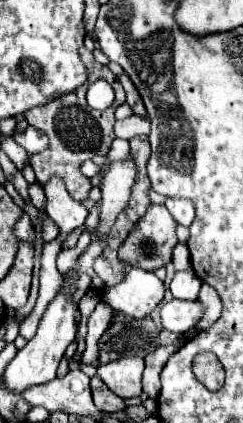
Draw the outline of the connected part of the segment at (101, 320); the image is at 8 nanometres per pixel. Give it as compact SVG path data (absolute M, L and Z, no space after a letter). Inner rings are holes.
M99 302L89 317L87 323L87 337L85 337L86 349L81 361L95 368L98 366L97 343L107 329L113 309L104 302Z

